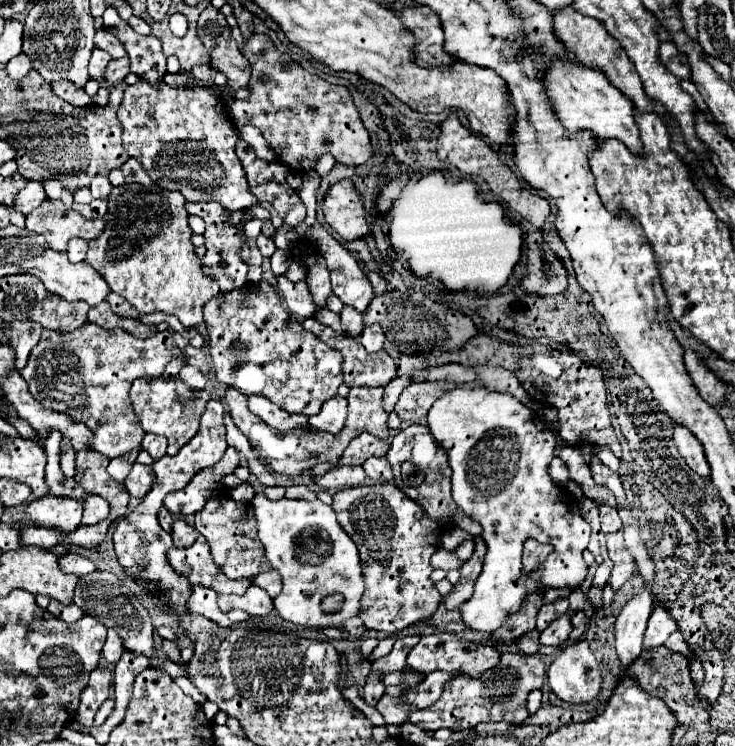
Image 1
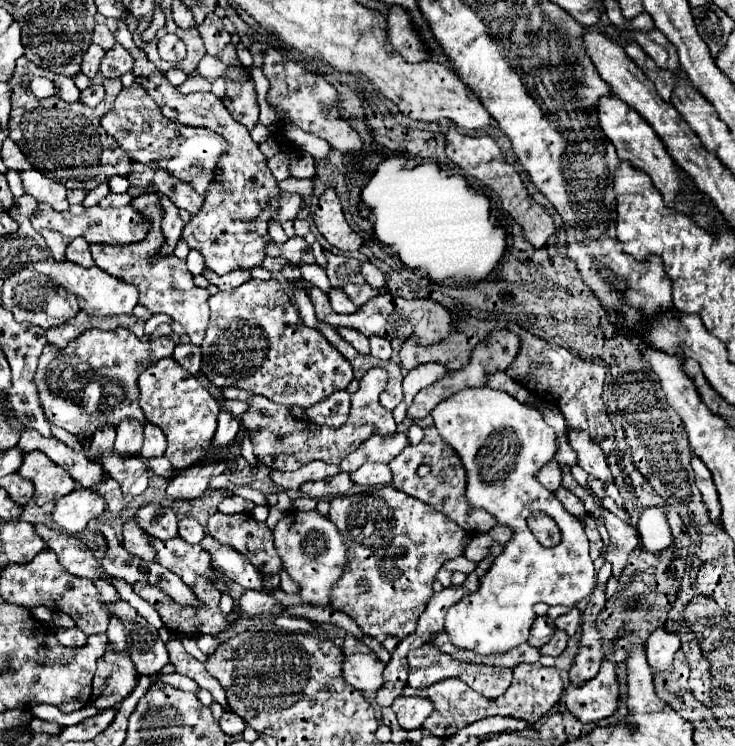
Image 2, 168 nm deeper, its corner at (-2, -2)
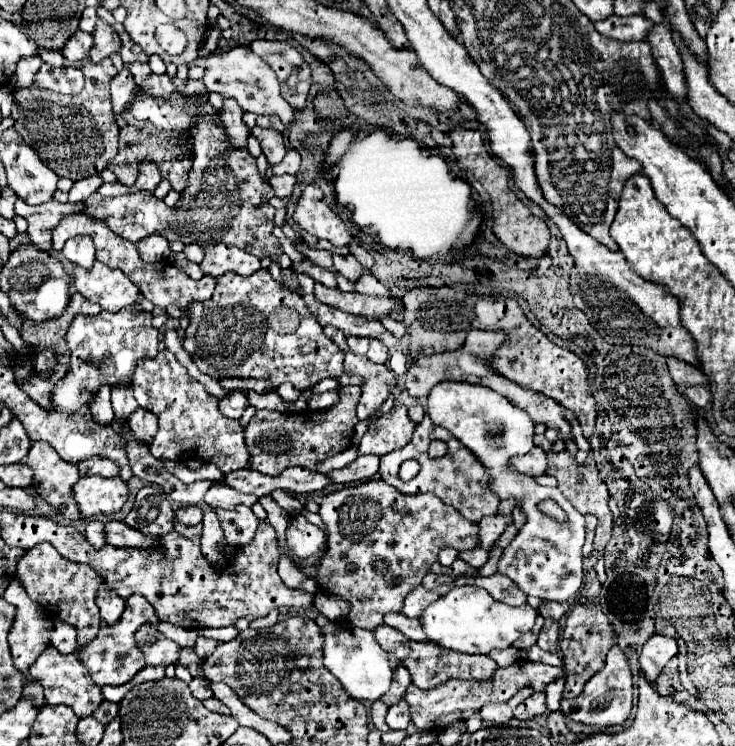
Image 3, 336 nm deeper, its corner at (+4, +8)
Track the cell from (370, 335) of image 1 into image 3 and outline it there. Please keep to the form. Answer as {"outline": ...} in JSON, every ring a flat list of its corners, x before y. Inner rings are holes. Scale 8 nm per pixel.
{"outline":[[371,338,371,344,369,344,369,352,367,352,367,358,373,360,375,364,385,364,389,360,389,350,383,342]]}

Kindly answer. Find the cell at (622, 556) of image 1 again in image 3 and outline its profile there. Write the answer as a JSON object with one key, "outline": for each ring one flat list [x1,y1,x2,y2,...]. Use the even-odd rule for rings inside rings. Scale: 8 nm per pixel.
{"outline":[[535,436,535,442,543,442,541,448,547,450,547,458,549,458,549,468,547,468,547,474,555,476,559,480,559,490,569,498,569,502,581,512,581,514,593,514,599,524,597,524,597,532,595,532,595,550,603,550,605,544,609,542,609,538,613,536,613,514,607,506,607,500,609,500,609,492,607,492,607,486,605,482,599,478,599,472,595,468,595,460,593,456,587,458,585,466,579,466,575,462,573,456,569,456,567,452,559,452,559,454,551,454,551,442,547,442,545,436]]}

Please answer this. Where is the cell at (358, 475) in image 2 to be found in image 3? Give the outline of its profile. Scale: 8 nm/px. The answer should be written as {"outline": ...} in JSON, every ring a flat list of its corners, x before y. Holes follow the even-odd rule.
{"outline":[[369,454,369,456,359,456,357,460,353,460,349,466,345,466,341,470,331,470,327,476,333,482,361,484,367,480,375,480,377,472,379,472,379,456]]}

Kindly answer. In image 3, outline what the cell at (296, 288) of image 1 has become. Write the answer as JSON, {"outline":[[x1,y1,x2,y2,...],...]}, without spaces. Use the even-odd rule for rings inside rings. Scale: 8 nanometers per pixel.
{"outline":[[315,284,315,298,331,308,343,310,353,316,365,316,365,318,383,318,391,316,397,308,401,308,401,298,379,298,379,296,365,296,357,292,341,292,341,290,329,290,327,286]]}

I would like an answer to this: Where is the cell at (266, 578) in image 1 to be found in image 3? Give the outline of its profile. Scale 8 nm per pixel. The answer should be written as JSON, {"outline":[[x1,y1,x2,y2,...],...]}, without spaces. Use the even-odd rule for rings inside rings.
{"outline":[[371,480,361,486,347,486,327,494,321,500,319,514,327,526,327,550,349,550,349,554,337,554,337,558,329,558,329,554,325,554,315,566,317,572,313,578,325,594,347,600,351,606,347,616,349,624,365,630,375,630,379,624,383,624,385,614,401,612,405,596,421,584,431,564,437,562,437,552,441,548,473,550,477,546,477,524,465,520,457,510,443,504,435,494,401,494,383,480],[369,554,377,554,377,562,369,562]]}

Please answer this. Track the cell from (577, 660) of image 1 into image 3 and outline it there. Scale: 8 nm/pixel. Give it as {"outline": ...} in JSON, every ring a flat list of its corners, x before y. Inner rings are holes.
{"outline":[[613,646,607,654,605,668,587,680,583,692,577,698,561,700,561,712,575,722,595,724,595,726,613,726,613,724,623,724,629,718,631,704,633,704,631,700,633,700,631,670,623,650,619,650,619,646]]}

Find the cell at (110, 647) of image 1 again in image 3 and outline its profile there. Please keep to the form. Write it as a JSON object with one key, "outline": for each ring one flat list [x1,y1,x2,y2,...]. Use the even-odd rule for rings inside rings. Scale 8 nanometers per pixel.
{"outline":[[103,584,97,594,97,606,101,610,101,620,105,624,113,626,113,622,117,622,117,618,121,618,121,610,125,610,125,600,121,596,117,596,107,584]]}

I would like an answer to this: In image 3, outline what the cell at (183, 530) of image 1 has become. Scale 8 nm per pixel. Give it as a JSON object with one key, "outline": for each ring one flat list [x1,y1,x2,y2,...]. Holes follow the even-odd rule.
{"outline":[[185,506,185,508,179,508,179,510,175,512,175,516,177,516,177,520,179,520,181,524,185,524,185,526,195,526,195,524,201,522,203,512,201,512,199,506]]}

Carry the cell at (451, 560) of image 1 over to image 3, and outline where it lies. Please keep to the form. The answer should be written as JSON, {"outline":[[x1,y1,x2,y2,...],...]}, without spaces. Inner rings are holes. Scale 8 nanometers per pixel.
{"outline":[[473,548,473,550,465,550,465,552,459,552,459,558,465,560,469,566,473,568,479,568,485,564,485,560,489,558,489,550,483,550,483,548]]}

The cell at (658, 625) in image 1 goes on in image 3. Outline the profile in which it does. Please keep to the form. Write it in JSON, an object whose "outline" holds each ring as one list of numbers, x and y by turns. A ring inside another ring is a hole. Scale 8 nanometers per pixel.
{"outline":[[653,634,641,650,639,662,641,662,641,670,645,674,645,678,649,682,653,682,661,670,665,668,665,664,671,660,671,656,677,654,677,642,675,638,669,636,661,636,661,634]]}

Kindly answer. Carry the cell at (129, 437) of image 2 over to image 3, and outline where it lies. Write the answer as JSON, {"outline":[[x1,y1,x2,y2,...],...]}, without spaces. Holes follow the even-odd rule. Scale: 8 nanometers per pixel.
{"outline":[[115,386,113,392,111,392,111,400,113,400,113,412,115,412,115,420,119,424,125,424,125,420,129,418,129,414,133,410,137,410,137,400,133,398,133,392,131,388,121,388,121,386]]}

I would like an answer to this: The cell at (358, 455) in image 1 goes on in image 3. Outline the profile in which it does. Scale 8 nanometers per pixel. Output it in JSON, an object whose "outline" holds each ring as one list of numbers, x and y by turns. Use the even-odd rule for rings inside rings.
{"outline":[[399,406,393,408,389,414,383,414,381,418,377,418,369,430,363,434,357,454,389,454,397,448,403,448,413,434,415,424,409,420,407,416,407,408]]}

